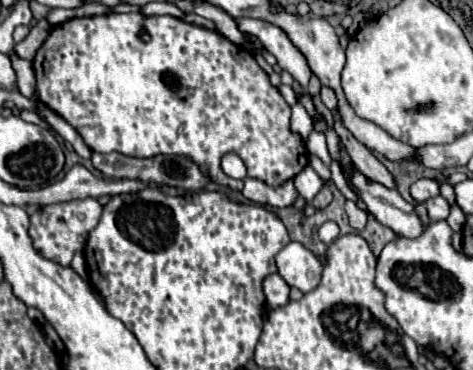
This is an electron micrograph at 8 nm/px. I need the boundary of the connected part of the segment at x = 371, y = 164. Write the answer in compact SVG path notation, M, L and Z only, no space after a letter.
M336 108L332 110L332 116L334 116L334 130L338 132L342 144L346 146L346 150L348 150L348 154L350 154L354 166L356 166L368 180L380 182L380 184L384 184L384 186L388 186L388 188L394 188L396 184L394 184L392 174L386 170L386 166L384 166L362 142L358 142L358 140L352 136L350 130L344 128L344 124L342 124L342 120L340 120Z

